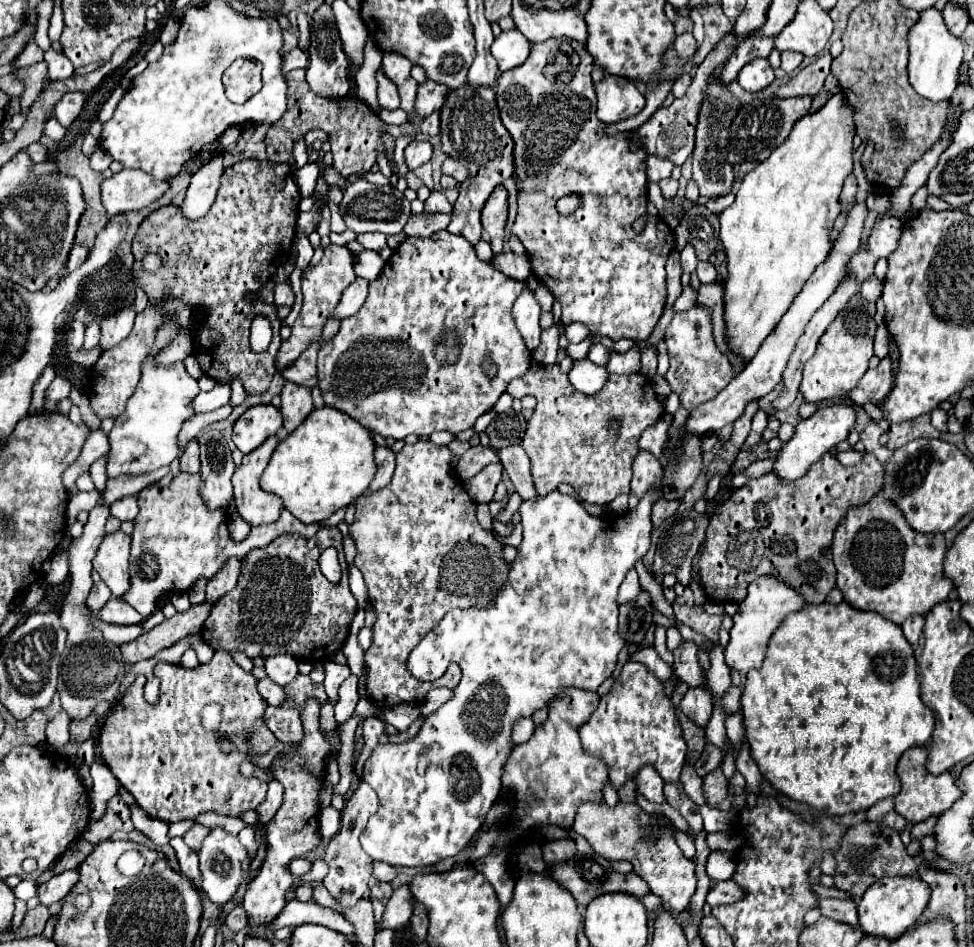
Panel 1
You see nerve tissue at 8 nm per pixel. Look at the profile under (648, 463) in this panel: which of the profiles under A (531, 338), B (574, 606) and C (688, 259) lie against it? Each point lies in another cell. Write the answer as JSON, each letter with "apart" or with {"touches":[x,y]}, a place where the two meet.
{"A":"apart","B":{"touches":[651,488]},"C":"apart"}

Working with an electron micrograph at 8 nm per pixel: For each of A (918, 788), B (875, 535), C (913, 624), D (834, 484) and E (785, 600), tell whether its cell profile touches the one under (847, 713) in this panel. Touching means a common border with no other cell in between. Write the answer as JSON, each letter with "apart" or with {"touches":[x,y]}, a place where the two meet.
{"A":{"touches":[909,748]},"B":{"touches":[872,612]},"C":{"touches":[905,637]},"D":{"touches":[814,604]},"E":{"touches":[770,639]}}

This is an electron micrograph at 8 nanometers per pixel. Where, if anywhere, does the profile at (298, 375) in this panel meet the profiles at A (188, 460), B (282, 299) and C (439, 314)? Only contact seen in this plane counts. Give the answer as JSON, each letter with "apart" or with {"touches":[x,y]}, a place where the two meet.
{"A":"apart","B":"apart","C":{"touches":[316,363]}}

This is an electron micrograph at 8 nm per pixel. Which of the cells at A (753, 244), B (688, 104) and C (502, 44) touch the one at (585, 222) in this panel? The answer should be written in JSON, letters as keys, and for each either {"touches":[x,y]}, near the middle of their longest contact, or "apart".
{"A":"apart","B":{"touches":[644,148]},"C":{"touches":[522,63]}}

